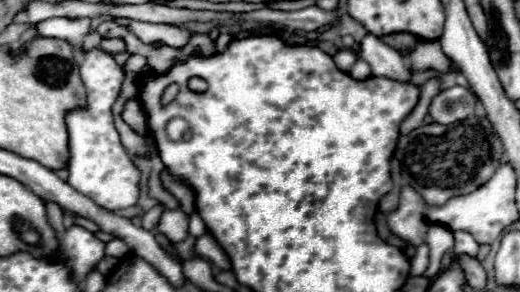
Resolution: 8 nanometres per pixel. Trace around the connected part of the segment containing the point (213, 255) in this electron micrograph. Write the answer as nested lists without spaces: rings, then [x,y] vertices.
[[[206,232],[204,236],[198,238],[198,242],[194,246],[194,252],[196,252],[196,256],[202,256],[202,258],[214,262],[222,270],[230,270],[232,268],[230,258],[226,256],[226,252],[220,248],[220,244],[216,242],[216,238],[210,232]]]

